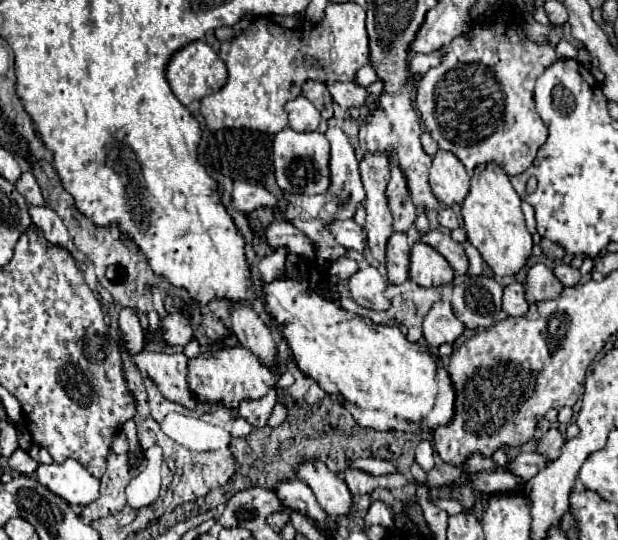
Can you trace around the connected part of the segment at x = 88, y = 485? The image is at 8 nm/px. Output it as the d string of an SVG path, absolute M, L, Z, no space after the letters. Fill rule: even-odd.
M67 459L61 465L39 465L35 475L41 485L49 487L55 495L61 495L75 507L85 507L99 497L101 481L93 477L79 461Z

